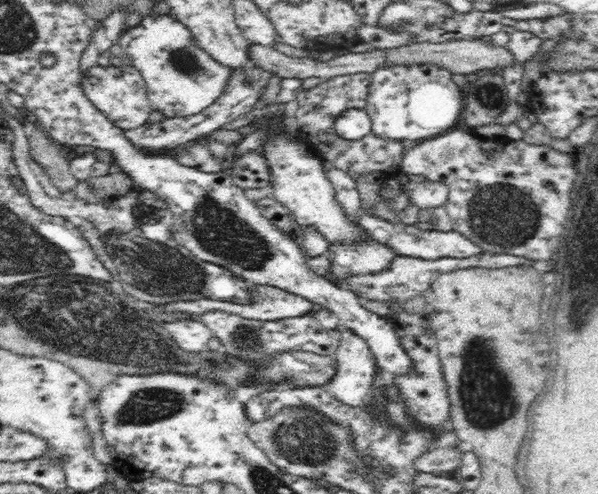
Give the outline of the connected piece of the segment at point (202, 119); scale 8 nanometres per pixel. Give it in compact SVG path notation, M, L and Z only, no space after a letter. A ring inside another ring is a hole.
M251 64L247 69L238 69L234 71L228 79L228 84L222 90L222 94L208 108L204 108L193 114L192 116L174 116L174 118L164 118L158 123L150 121L144 123L138 128L125 130L125 135L132 144L139 149L146 151L164 151L176 149L177 147L186 145L190 141L203 140L205 134L222 128L224 124L236 120L239 116L245 115L252 110L252 107L257 103L261 94L265 90L268 79L272 78L273 74L270 71Z

